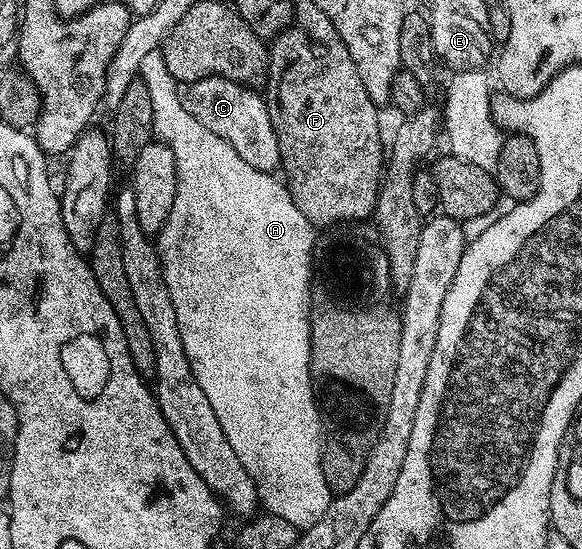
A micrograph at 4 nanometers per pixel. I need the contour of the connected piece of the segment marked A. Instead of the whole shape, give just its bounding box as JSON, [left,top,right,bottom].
[138,50,333,529]

